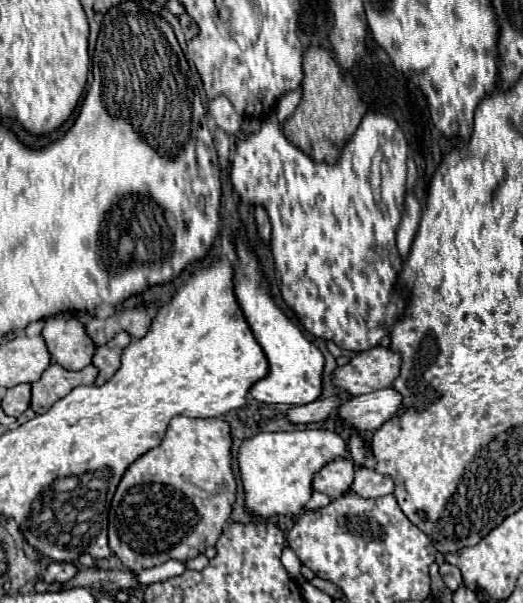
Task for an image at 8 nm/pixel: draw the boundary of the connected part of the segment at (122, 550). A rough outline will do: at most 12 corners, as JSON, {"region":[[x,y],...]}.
{"region":[[173,417],[125,471],[109,547],[133,573],[217,543],[229,425]]}

